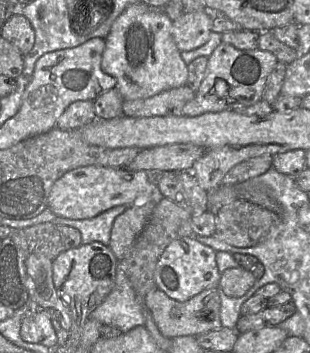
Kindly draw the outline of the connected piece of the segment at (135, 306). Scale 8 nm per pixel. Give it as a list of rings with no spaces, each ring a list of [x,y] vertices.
[[[118,261],[116,283],[109,295],[91,312],[89,319],[103,325],[117,327],[121,333],[145,325],[143,306],[124,269],[124,261]]]

